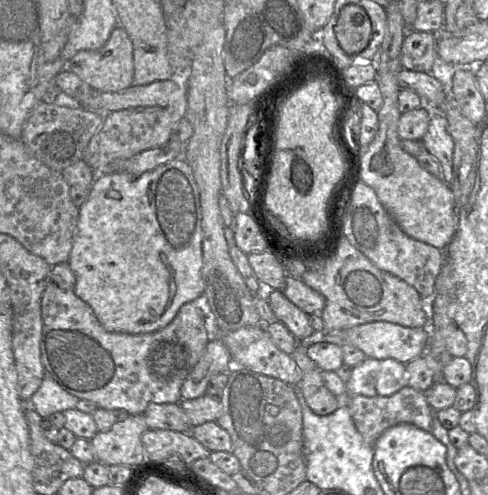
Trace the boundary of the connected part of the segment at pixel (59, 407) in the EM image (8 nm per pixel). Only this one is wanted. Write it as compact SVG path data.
M45 375L29 403L44 419L55 412L75 409L79 400L61 388L50 376Z

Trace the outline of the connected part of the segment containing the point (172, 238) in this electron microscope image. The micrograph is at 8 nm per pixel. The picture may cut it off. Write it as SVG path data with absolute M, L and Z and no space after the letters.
M173 159L139 175L123 172L96 175L86 201L79 207L76 234L68 264L76 278L76 295L92 308L102 326L110 332L128 334L153 333L166 327L184 304L192 301L201 301L202 303L202 295L205 290L202 209L198 187L189 163L184 159Z

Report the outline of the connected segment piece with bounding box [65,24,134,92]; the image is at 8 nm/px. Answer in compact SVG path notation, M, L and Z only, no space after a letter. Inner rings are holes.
M118 24L107 42L96 50L81 50L72 56L65 70L76 74L82 81L99 92L117 92L132 85L134 74L133 44L126 30Z

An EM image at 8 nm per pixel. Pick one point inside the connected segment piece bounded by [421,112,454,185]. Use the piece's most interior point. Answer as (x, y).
(438, 140)

